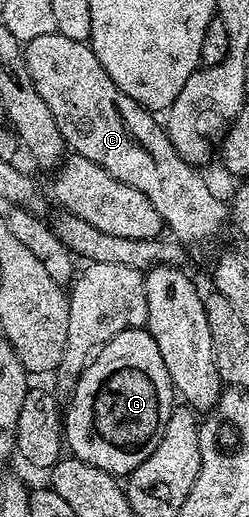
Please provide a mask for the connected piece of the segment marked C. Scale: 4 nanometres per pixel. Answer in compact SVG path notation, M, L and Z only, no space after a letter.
M56 31L43 34L43 38L31 38L24 49L35 90L51 106L66 145L76 155L103 166L111 178L147 194L155 210L159 210L164 227L168 231L170 228L182 245L201 244L220 234L231 216L226 201L224 204L197 173L200 171L179 155L158 117L127 98L111 82L86 41L72 40Z

